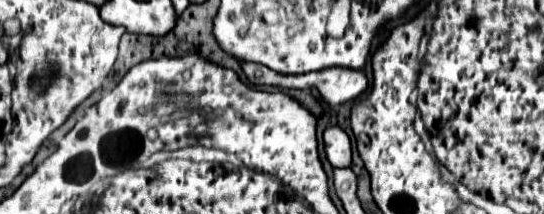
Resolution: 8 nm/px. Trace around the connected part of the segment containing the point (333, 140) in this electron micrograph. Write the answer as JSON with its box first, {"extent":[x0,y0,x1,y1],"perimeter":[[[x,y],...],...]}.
{"extent":[324,126,352,168],"perimeter":[[[340,126],[326,128],[324,146],[326,146],[326,156],[334,168],[348,168],[352,164],[350,138]]]}

